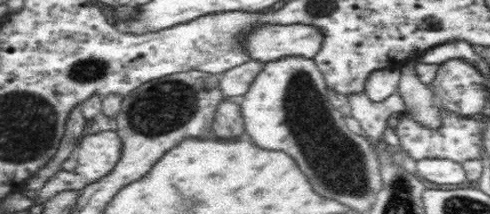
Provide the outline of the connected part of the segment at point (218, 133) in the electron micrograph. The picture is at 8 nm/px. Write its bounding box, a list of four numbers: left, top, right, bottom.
[212,100,245,139]

